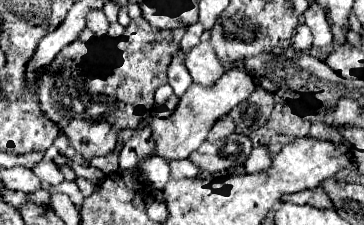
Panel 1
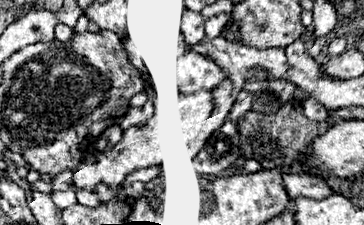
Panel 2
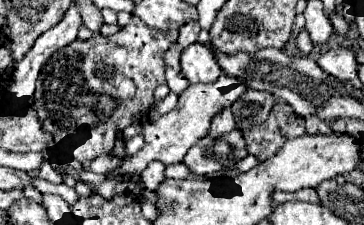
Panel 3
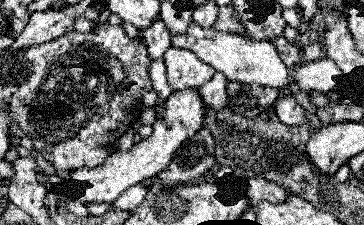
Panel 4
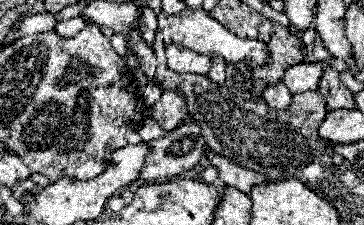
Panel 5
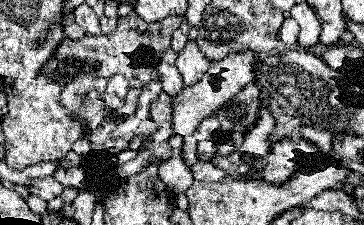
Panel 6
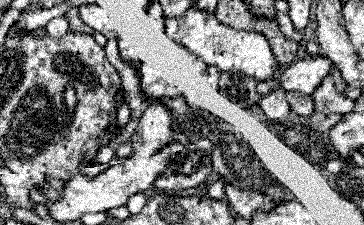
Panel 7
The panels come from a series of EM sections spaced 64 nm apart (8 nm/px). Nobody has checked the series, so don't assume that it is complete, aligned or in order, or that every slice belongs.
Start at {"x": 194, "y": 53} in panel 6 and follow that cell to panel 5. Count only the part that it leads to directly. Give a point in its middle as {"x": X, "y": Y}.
{"x": 180, "y": 60}

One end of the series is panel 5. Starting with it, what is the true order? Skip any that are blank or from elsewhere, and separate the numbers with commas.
5, 7, 4, 2, 3, 1, 6

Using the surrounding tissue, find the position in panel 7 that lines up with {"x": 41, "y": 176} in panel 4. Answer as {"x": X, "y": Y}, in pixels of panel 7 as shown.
{"x": 42, "y": 186}

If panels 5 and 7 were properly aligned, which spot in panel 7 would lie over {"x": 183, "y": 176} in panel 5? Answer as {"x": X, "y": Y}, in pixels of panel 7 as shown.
{"x": 184, "y": 193}

